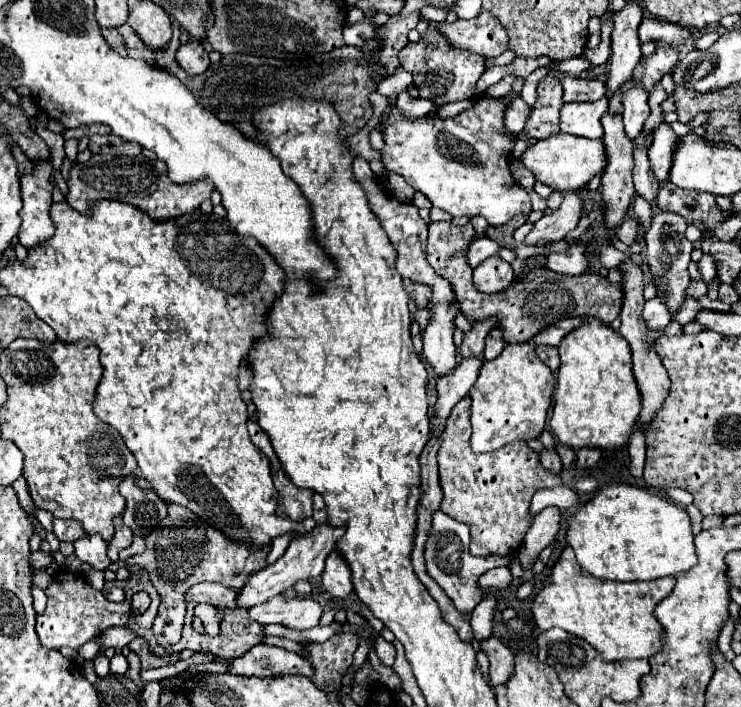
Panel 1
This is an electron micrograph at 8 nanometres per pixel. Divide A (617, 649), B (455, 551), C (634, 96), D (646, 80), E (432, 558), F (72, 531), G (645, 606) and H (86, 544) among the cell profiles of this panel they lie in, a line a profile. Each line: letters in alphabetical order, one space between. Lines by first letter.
A G
B E
C
D
F
H

